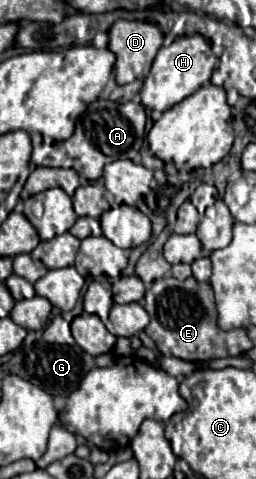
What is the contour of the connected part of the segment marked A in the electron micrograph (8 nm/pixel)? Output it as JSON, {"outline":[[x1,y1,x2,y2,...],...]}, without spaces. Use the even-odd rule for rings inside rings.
{"outline":[[98,98,94,100,86,112,76,122,76,132,62,142,44,144,40,134,32,134,32,164,34,166,58,166,58,168,72,168,86,180,94,182,102,176,102,168,118,158,130,158,134,160,142,148,144,142,144,124,146,114,144,106,138,102,128,102,124,106]]}

